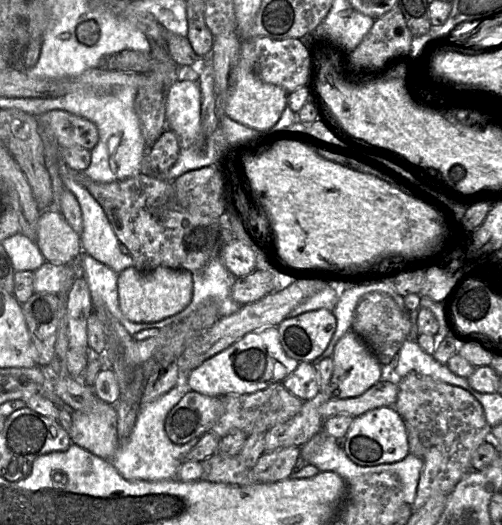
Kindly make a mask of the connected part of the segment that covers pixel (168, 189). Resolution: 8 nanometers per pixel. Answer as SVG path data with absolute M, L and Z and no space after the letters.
M216 165L202 167L197 170L189 171L182 176L176 178L173 181L167 181L163 178L156 178L153 176L147 176L144 174L138 174L133 177L115 181L112 183L99 183L95 182L89 177L87 177L83 172L73 170L67 166L65 168L65 173L74 179L76 182L81 184L100 204L104 210L106 217L111 225L111 228L116 235L118 241L122 246L124 246L130 253L134 267L140 271L149 271L158 267L165 267L177 270L185 270L191 273L200 271L204 266L206 266L210 261L218 258L223 247L230 241L234 240L233 233L229 229L228 211L227 211L227 194L221 178L221 174Z

